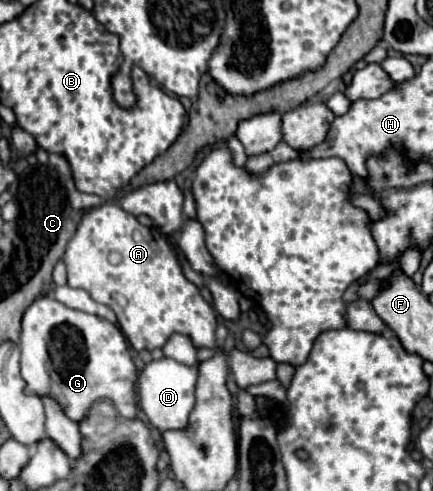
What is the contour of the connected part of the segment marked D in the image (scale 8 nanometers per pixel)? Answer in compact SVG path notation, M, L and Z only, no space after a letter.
M161 357L157 361L147 363L145 369L139 373L137 381L139 405L149 417L151 425L157 427L159 431L185 429L189 413L195 405L195 385L197 385L197 367L187 367L169 357Z

